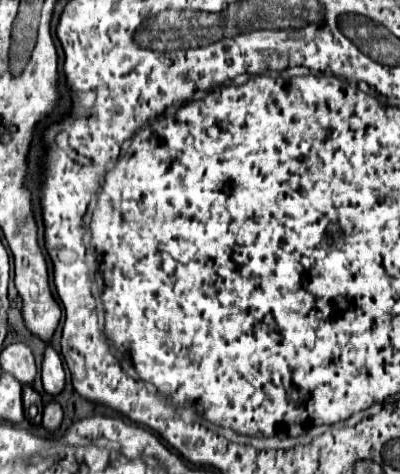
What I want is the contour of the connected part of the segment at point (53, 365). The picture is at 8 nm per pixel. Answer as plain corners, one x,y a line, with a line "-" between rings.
51,346
45,350
45,360
43,360
41,378
43,378
43,388
45,388
47,394
57,396
57,394
63,392
63,388
65,388
63,362
61,362
61,356
59,356

